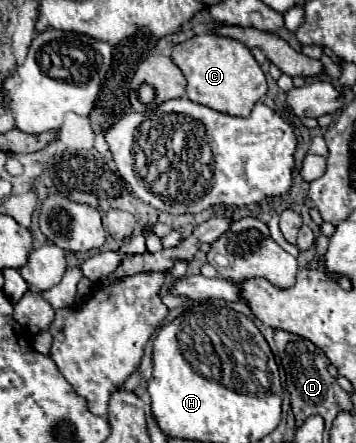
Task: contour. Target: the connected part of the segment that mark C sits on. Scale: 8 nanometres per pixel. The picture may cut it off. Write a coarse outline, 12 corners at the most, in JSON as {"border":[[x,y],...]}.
{"border":[[216,33],[176,45],[186,97],[248,117],[266,95],[250,49]]}

